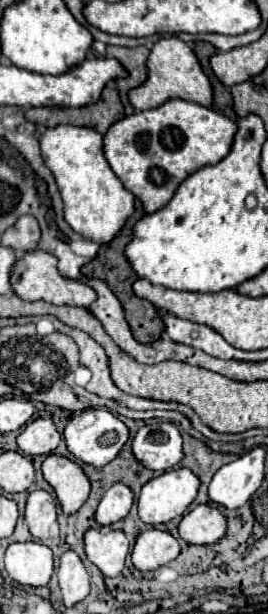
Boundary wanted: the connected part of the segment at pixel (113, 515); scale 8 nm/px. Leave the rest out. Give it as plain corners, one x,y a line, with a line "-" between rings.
118,482
100,500
100,506
96,510
96,522
100,526
114,524
130,512
132,504
134,504
134,492
130,490
130,486

